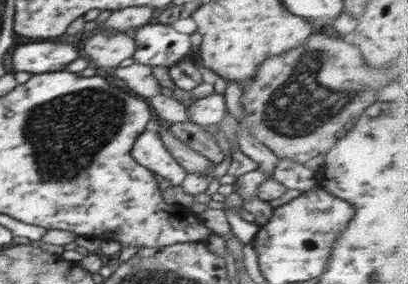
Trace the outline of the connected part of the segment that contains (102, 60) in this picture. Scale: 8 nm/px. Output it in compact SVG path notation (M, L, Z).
M100 33L81 43L83 51L89 55L92 65L99 67L116 67L129 59L135 53L136 43L134 36L117 33L111 37Z

